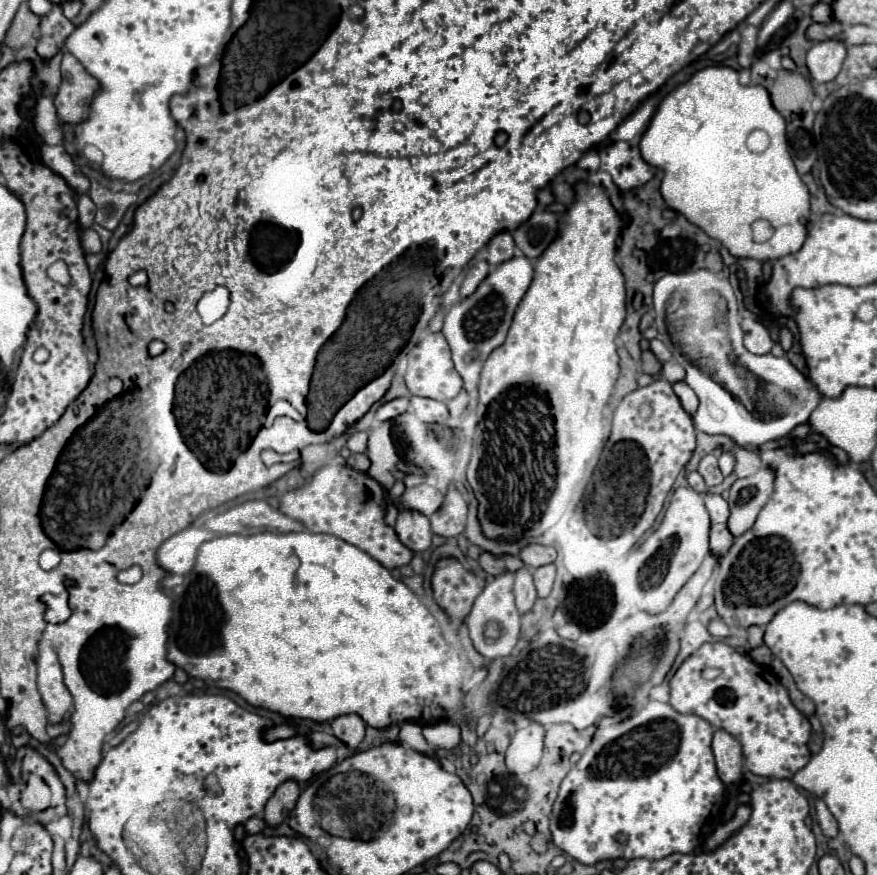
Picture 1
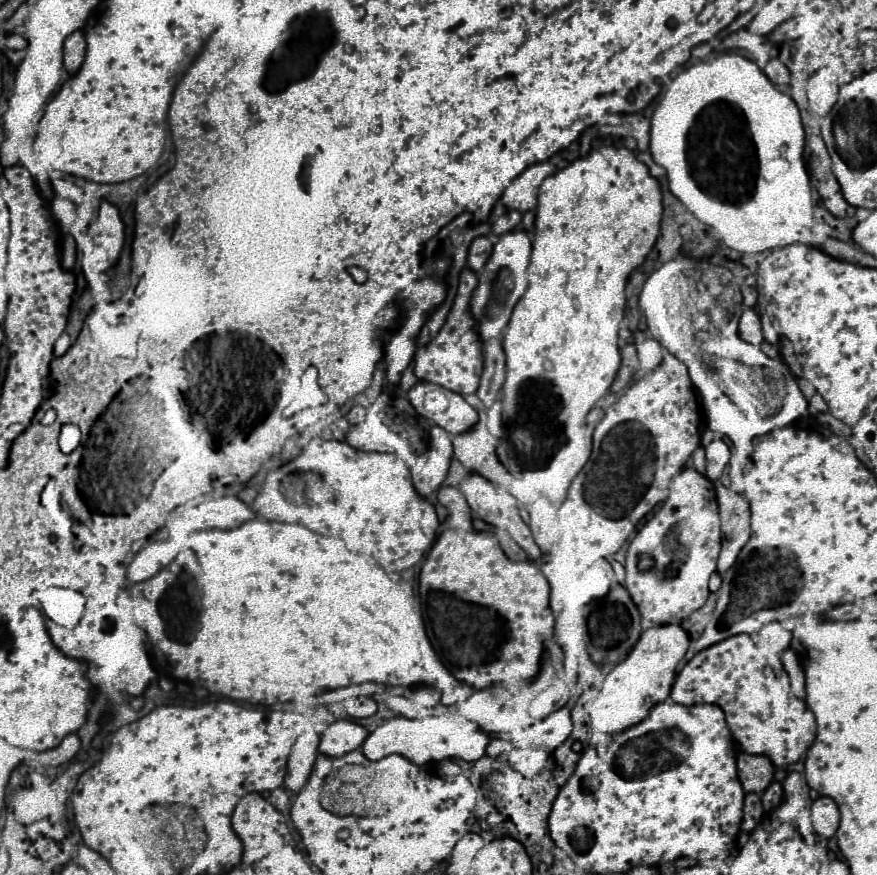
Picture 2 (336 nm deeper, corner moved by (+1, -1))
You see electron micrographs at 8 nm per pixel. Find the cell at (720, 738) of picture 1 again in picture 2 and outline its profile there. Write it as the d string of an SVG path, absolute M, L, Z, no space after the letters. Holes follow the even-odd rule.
M740 753L736 757L738 779L746 793L764 793L764 789L772 783L774 765L764 755L748 755Z

